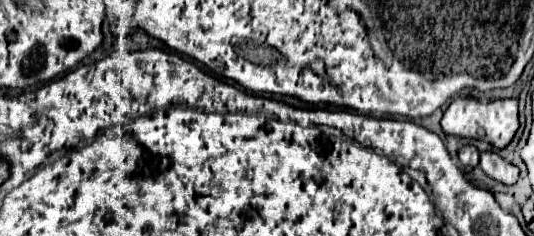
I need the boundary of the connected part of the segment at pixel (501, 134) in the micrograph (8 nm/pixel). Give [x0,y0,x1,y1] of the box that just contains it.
[442,97,518,149]

